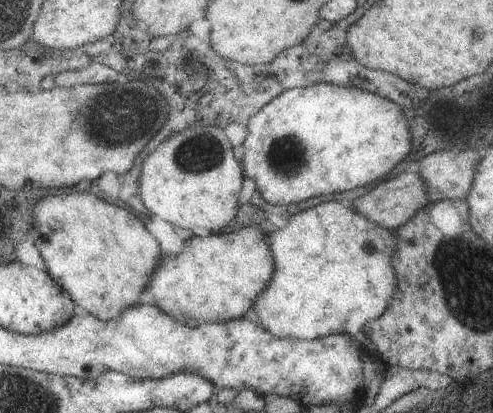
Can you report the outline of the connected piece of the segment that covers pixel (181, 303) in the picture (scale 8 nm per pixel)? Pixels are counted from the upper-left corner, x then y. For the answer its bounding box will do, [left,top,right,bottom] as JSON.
[144,226,276,324]

